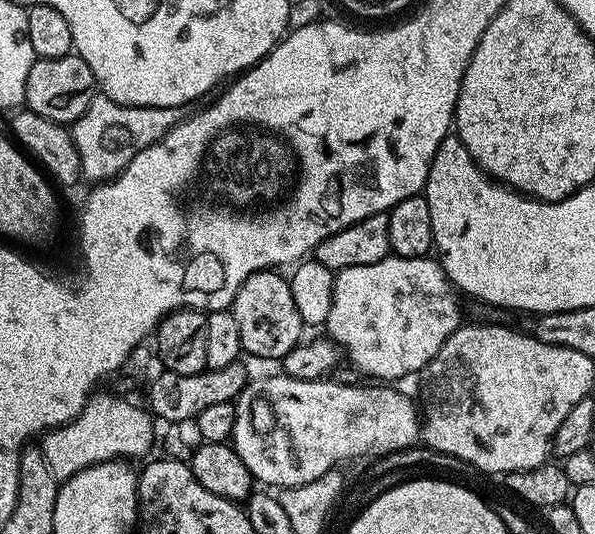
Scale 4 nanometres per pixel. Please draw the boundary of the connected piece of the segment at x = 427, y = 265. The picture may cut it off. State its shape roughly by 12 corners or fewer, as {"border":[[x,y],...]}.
{"border":[[434,257],[335,276],[325,330],[375,380],[426,371],[461,325]]}

